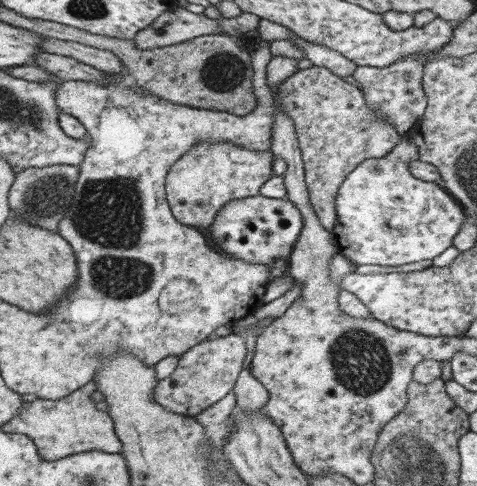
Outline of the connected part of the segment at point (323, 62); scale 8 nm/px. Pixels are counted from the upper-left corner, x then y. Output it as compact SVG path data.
M295 36L290 41L303 50L304 58L310 60L313 65L327 68L332 74L342 78L354 72L355 64L335 50L302 40L299 36Z

